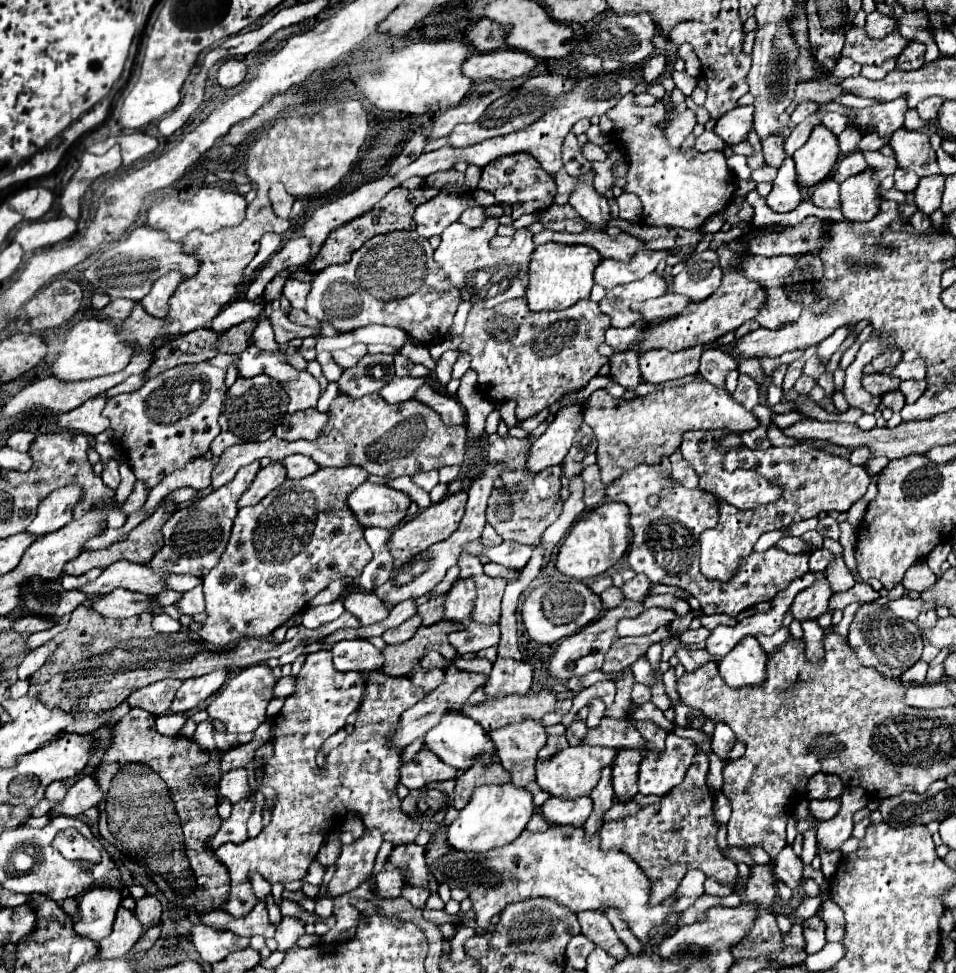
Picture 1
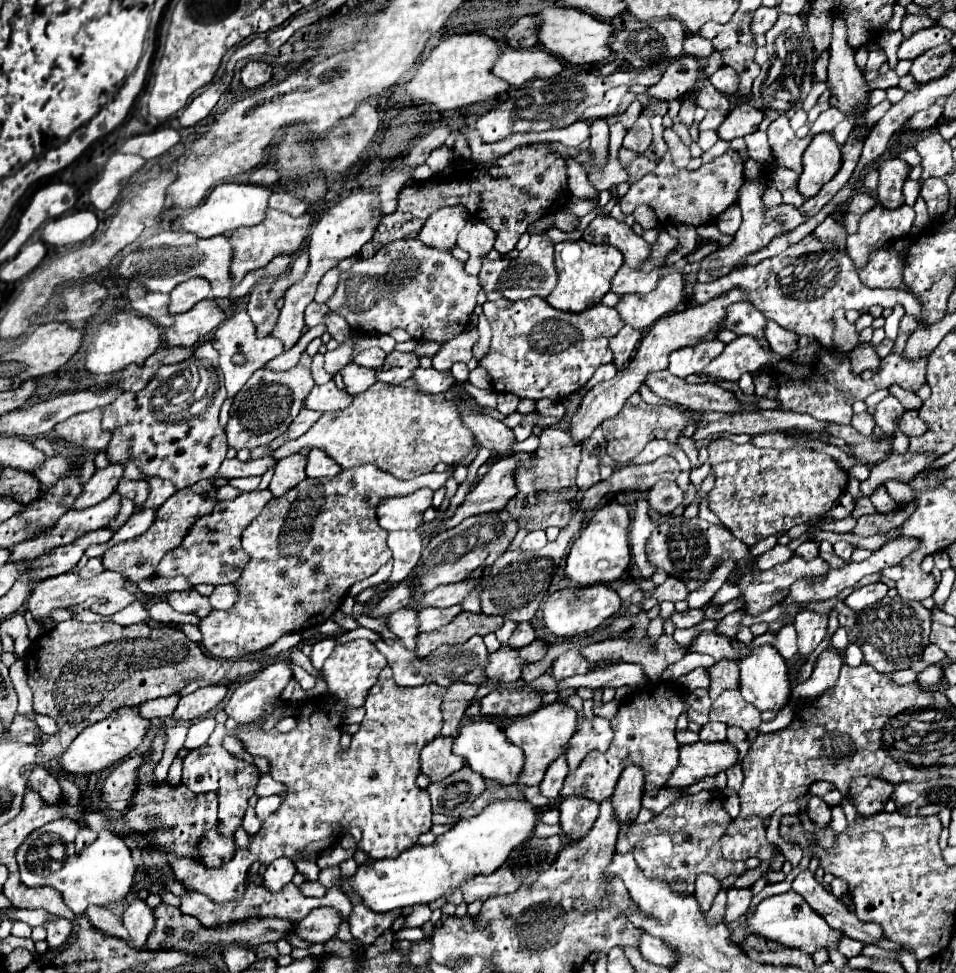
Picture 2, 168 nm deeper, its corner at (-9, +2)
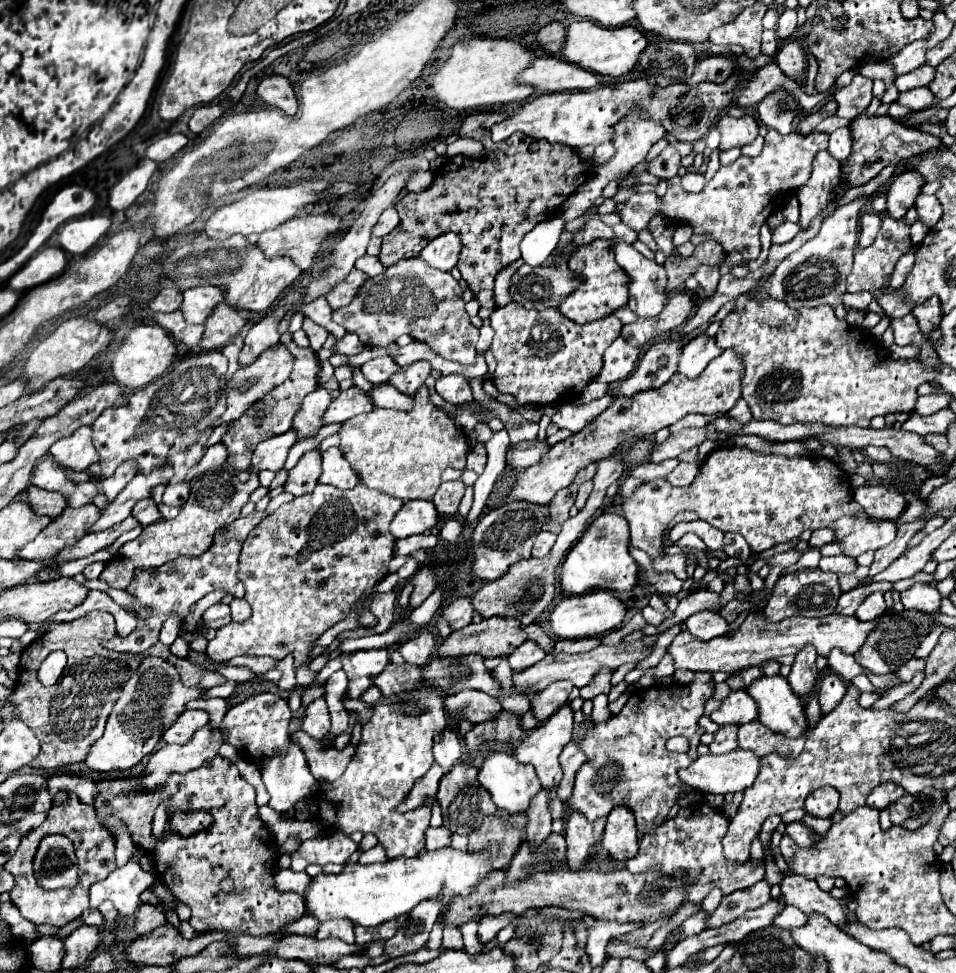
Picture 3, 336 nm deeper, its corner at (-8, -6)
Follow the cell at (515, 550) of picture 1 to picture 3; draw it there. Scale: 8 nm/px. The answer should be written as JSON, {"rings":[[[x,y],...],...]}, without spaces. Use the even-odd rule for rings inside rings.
{"rings":[[[540,532],[540,534],[536,536],[534,548],[532,548],[532,556],[536,556],[536,558],[546,556],[546,554],[552,550],[554,542],[556,542],[556,534],[554,534],[554,532]]]}

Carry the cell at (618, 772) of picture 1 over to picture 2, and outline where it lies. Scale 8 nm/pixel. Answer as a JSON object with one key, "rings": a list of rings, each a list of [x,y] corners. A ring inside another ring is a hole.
{"rings":[[[629,764],[621,772],[621,780],[617,782],[613,792],[613,806],[617,812],[617,820],[629,824],[631,820],[637,818],[641,810],[643,784],[645,784],[645,776],[643,770],[637,768],[637,764]]]}

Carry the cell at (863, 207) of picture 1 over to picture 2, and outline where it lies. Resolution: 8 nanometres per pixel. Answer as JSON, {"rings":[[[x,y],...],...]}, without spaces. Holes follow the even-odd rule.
{"rings":[[[899,158],[879,160],[879,184],[877,184],[877,202],[885,210],[895,210],[903,204],[903,182],[907,180],[909,166]]]}

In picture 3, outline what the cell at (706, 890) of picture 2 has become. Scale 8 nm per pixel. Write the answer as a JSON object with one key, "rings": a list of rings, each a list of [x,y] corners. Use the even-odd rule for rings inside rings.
{"rings":[[[714,888],[706,898],[704,898],[704,902],[702,902],[702,908],[708,912],[708,914],[712,914],[716,908],[718,908],[718,904],[720,904],[720,900],[722,900],[722,892],[720,892],[720,888]]]}

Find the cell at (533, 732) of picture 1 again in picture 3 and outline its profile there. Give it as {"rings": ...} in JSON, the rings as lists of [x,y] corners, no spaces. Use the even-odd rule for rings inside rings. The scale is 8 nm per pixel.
{"rings":[[[564,704],[542,726],[534,728],[516,748],[520,764],[532,764],[542,782],[542,788],[552,788],[562,780],[558,756],[572,738],[572,708]]]}

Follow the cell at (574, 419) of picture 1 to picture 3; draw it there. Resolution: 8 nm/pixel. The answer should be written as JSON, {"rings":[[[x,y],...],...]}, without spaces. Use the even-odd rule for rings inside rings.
{"rings":[[[680,340],[656,342],[640,360],[636,372],[610,394],[618,398],[618,396],[632,396],[644,388],[660,388],[660,384],[666,384],[668,378],[676,372],[680,352],[682,352]]]}

